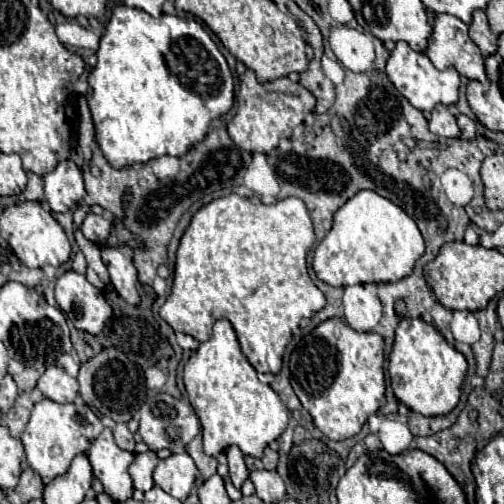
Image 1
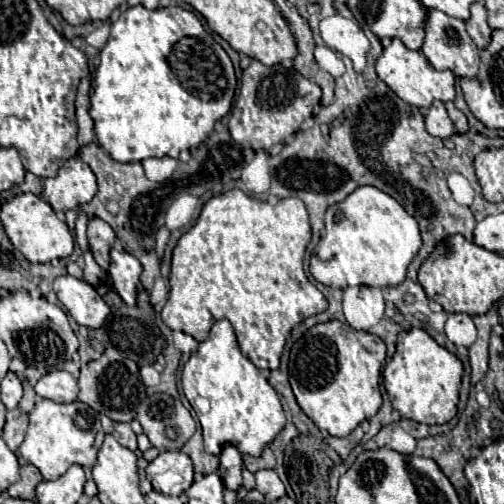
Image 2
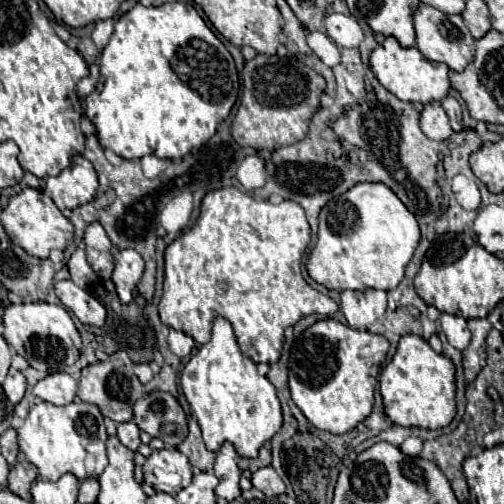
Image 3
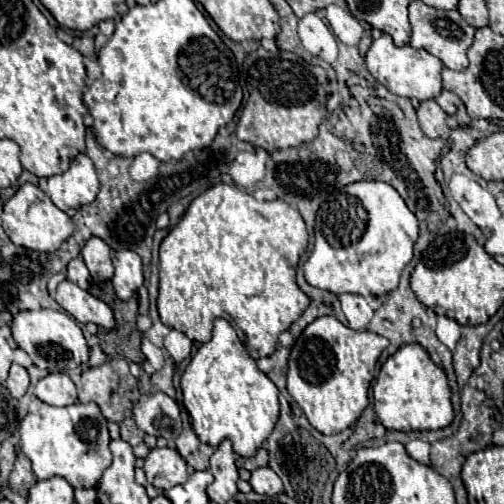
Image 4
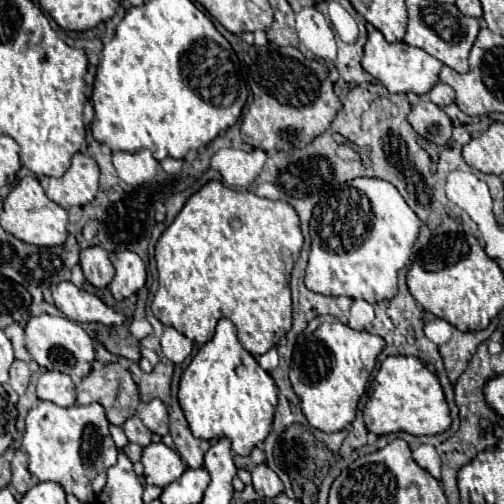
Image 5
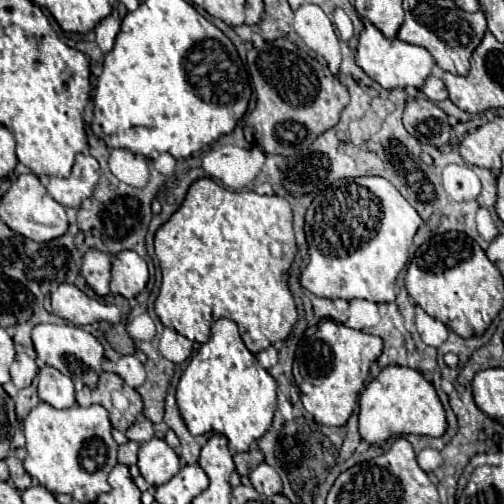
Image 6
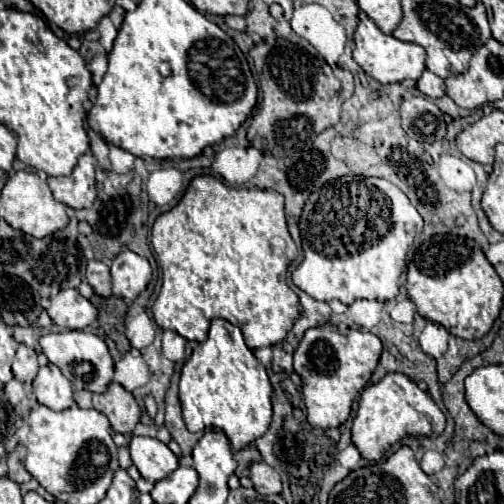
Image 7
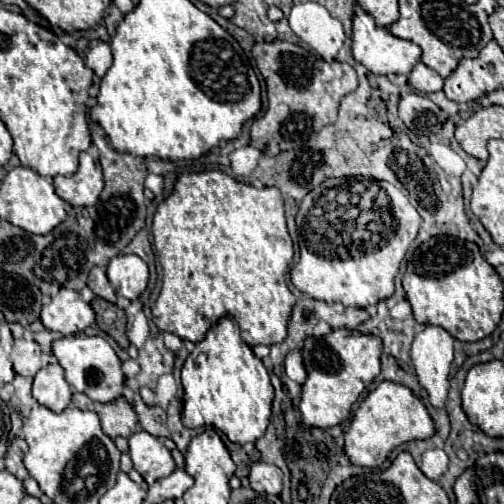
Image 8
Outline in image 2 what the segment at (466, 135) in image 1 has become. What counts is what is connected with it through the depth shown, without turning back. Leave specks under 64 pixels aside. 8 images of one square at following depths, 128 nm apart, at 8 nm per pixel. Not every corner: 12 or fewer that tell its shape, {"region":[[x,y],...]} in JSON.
{"region":[[446,102],[458,134],[468,132],[468,120],[452,102]]}

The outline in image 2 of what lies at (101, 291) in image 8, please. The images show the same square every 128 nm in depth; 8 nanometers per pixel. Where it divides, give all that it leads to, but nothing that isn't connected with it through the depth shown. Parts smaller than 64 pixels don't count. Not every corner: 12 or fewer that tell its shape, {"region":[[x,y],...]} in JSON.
{"region":[[102,218],[88,222],[88,244],[106,270],[114,230]]}

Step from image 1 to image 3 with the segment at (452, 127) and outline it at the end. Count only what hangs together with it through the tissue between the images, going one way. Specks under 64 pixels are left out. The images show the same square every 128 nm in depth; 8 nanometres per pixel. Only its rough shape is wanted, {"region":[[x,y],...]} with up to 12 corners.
{"region":[[440,102],[424,106],[420,128],[430,140],[452,134]]}

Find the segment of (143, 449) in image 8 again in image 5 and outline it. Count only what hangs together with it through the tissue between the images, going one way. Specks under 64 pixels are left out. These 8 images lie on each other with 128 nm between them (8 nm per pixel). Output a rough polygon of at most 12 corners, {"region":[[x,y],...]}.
{"region":[[162,442],[144,448],[146,484],[166,488],[186,470]]}

